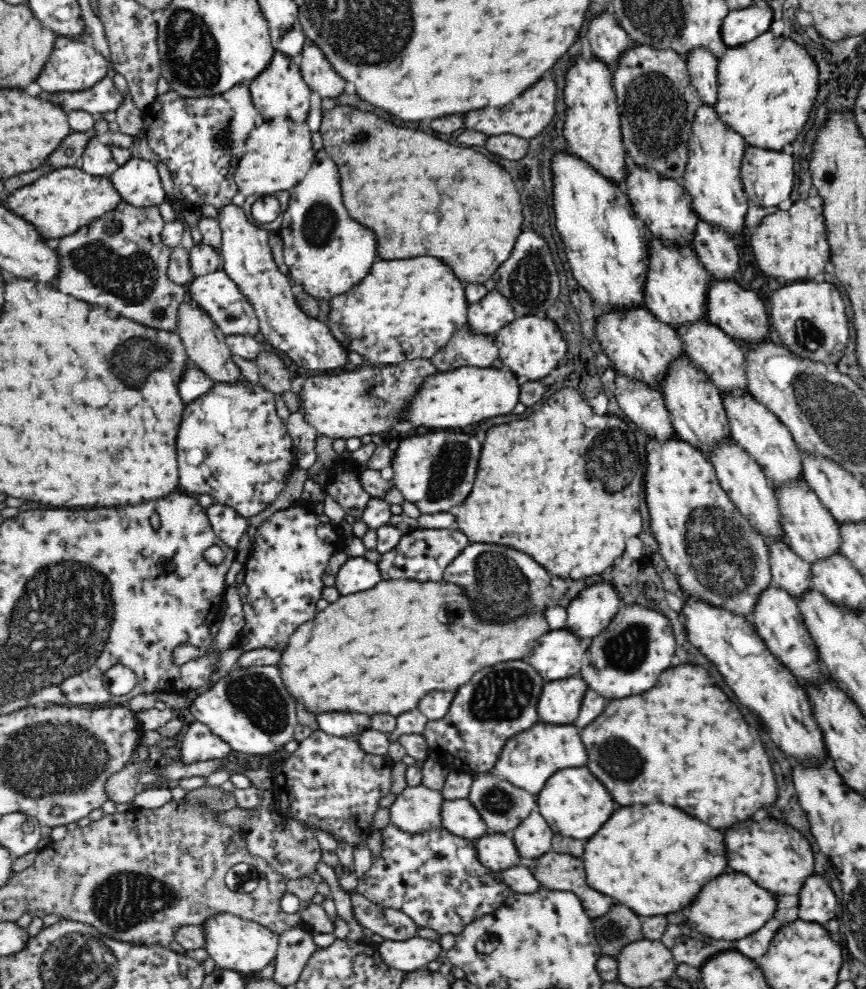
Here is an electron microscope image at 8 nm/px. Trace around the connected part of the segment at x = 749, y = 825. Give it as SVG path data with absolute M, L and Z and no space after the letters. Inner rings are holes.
M776 818L740 822L740 826L732 826L732 830L724 834L728 834L728 858L732 858L728 866L748 874L754 882L768 886L768 890L776 894L800 894L806 878L814 872L814 854L808 840Z

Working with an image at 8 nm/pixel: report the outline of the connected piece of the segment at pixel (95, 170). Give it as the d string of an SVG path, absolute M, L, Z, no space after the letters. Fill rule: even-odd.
M90 138L80 161L83 172L92 176L108 177L118 170L120 164L113 158L109 146L104 146L98 138Z

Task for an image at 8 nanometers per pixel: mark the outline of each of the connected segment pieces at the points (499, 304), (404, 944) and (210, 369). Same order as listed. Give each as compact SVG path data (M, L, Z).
M496 288L488 291L482 300L470 304L467 311L467 328L475 336L494 337L503 326L517 318L509 300Z
M416 935L408 940L388 940L375 946L388 966L409 973L426 968L443 951L439 941Z
M187 299L180 304L178 320L177 332L186 347L187 357L195 362L208 377L214 381L226 383L246 380L240 373L238 365L232 361L233 354L227 347L226 335L217 328L216 324L213 324L207 314L197 308L197 305L192 300Z

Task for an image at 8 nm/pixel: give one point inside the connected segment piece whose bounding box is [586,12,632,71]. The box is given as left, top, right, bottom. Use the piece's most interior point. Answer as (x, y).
(608, 39)

